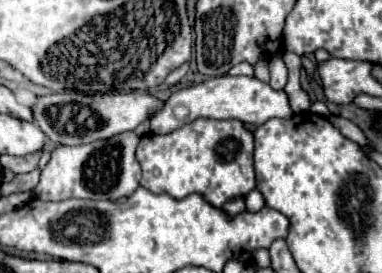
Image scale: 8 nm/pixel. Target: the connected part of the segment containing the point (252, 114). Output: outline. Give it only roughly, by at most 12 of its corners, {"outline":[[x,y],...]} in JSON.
{"outline":[[256,77],[174,91],[150,121],[172,133],[206,119],[262,125],[292,117],[284,91]]}

